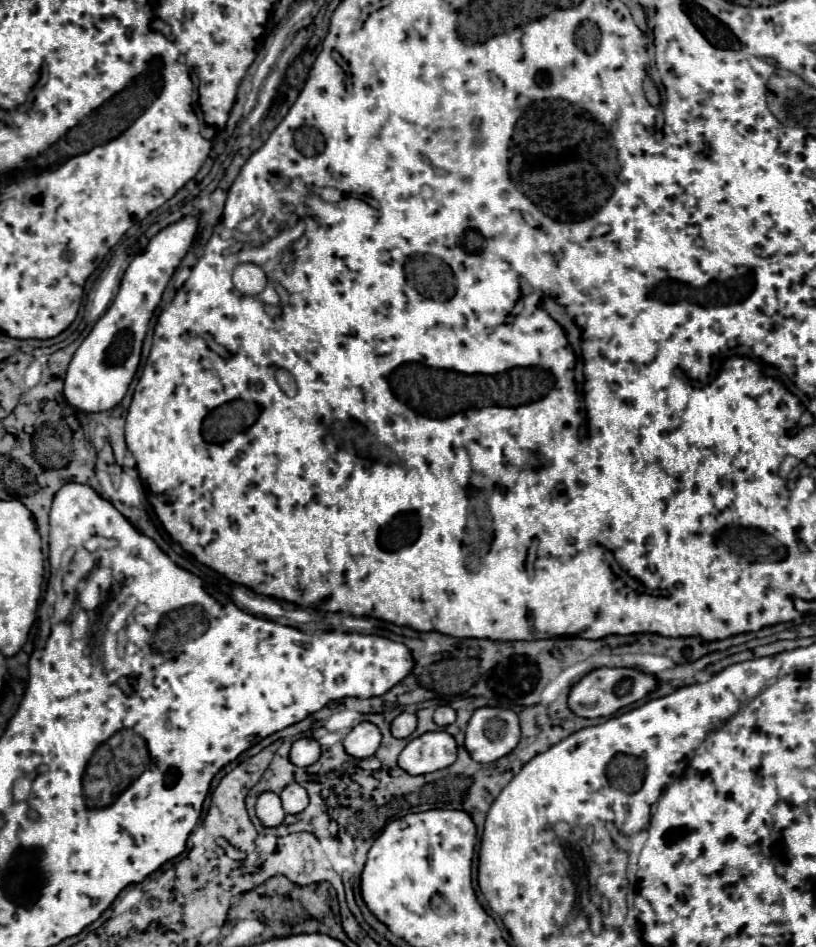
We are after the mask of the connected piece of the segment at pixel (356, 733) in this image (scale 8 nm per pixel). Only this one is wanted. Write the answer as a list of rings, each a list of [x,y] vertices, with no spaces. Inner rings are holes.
[[[359,723],[343,739],[345,751],[355,759],[371,757],[381,743],[381,733],[373,723]]]

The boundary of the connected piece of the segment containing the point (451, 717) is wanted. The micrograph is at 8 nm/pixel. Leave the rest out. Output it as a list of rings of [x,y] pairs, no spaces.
[[[447,705],[437,707],[437,709],[435,709],[435,723],[437,723],[439,727],[447,727],[447,725],[455,723],[455,711],[453,711],[451,707],[447,707]]]

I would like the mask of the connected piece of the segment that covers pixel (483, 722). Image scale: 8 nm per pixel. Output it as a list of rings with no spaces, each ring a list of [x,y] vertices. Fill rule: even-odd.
[[[481,707],[465,731],[465,749],[477,763],[491,763],[519,743],[519,719],[511,709]]]

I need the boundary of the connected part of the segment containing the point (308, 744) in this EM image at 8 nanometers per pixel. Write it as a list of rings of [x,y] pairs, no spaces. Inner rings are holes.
[[[297,739],[291,747],[291,753],[289,753],[289,759],[293,765],[297,767],[307,767],[307,765],[313,765],[317,759],[319,759],[319,753],[321,753],[321,747],[315,739]]]

